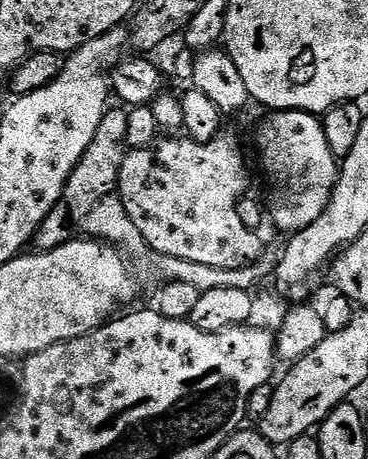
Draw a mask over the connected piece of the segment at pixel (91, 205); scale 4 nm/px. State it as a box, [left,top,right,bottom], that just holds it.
[35,107,128,252]

